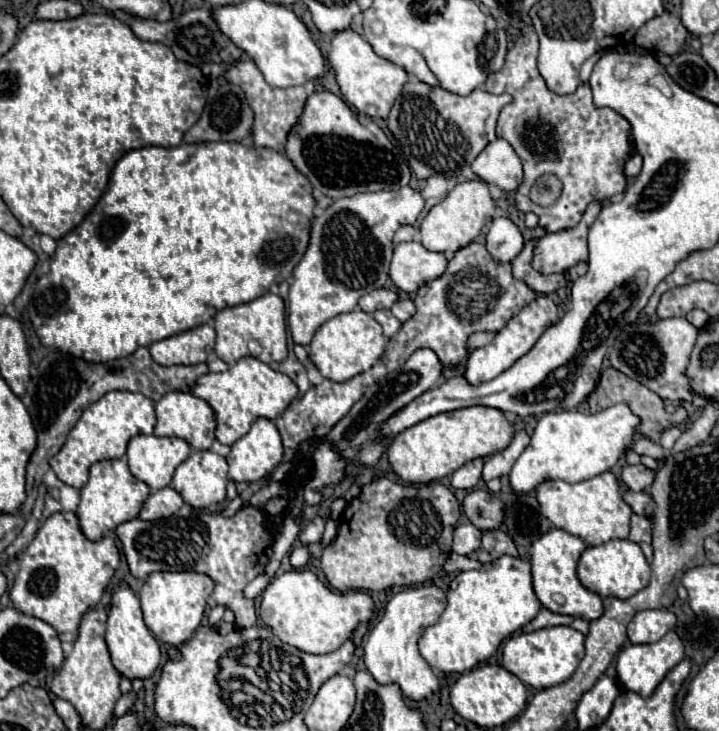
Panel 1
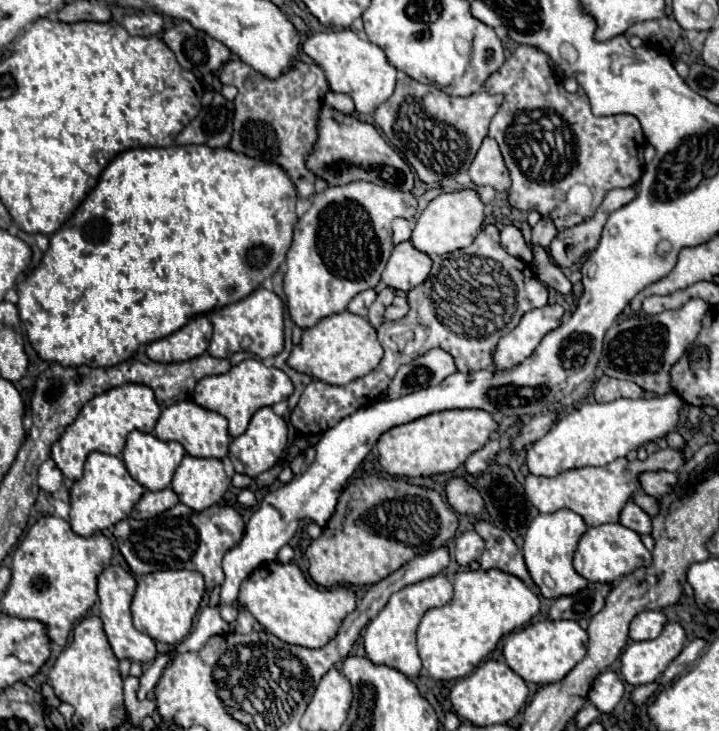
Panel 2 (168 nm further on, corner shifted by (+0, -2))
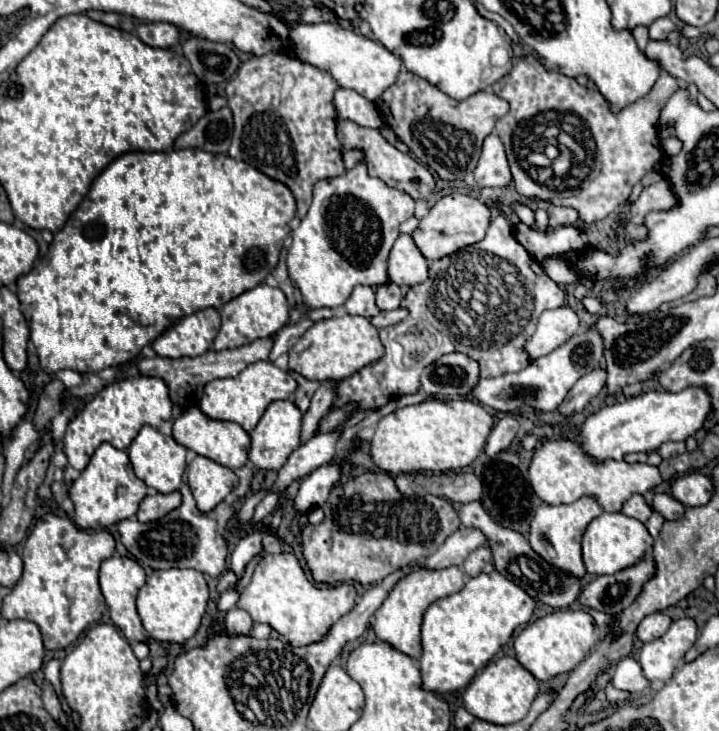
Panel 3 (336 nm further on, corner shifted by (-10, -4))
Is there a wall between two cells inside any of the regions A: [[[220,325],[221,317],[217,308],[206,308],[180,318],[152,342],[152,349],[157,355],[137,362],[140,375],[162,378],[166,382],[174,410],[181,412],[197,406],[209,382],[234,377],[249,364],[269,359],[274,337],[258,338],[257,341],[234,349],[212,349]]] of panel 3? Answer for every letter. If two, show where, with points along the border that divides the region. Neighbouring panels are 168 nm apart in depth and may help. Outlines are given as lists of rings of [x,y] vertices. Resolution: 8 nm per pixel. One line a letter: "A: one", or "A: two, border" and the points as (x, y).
A: two, border (211, 349), (198, 355), (175, 358), (156, 355)

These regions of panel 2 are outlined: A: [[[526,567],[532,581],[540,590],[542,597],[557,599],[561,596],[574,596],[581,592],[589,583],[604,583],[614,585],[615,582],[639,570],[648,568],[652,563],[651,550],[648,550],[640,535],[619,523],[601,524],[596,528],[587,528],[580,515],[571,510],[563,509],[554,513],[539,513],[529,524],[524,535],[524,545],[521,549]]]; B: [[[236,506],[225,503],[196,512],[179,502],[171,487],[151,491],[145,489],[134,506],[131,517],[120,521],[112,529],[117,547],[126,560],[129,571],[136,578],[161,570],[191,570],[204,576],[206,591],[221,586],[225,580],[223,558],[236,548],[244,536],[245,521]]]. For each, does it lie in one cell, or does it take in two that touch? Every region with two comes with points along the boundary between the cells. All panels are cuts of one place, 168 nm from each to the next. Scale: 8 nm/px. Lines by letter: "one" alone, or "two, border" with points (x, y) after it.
A: two, border (587, 528), (576, 544), (572, 565), (589, 582)
B: two, border (179, 503), (151, 518), (138, 520), (130, 517)

